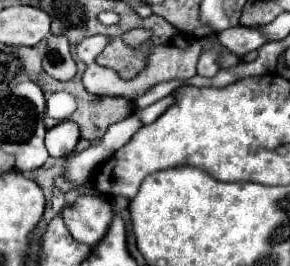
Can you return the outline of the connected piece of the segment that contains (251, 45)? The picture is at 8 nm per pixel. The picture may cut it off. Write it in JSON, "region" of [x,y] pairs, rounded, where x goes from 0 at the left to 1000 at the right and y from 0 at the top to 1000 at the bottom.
{"region":[[[810,98],[776,113],[769,128],[755,128],[762,165],[790,184],[800,199],[828,214],[900,180],[907,165],[921,165],[921,135],[907,135],[907,120],[893,105],[845,105],[845,98]]]}

